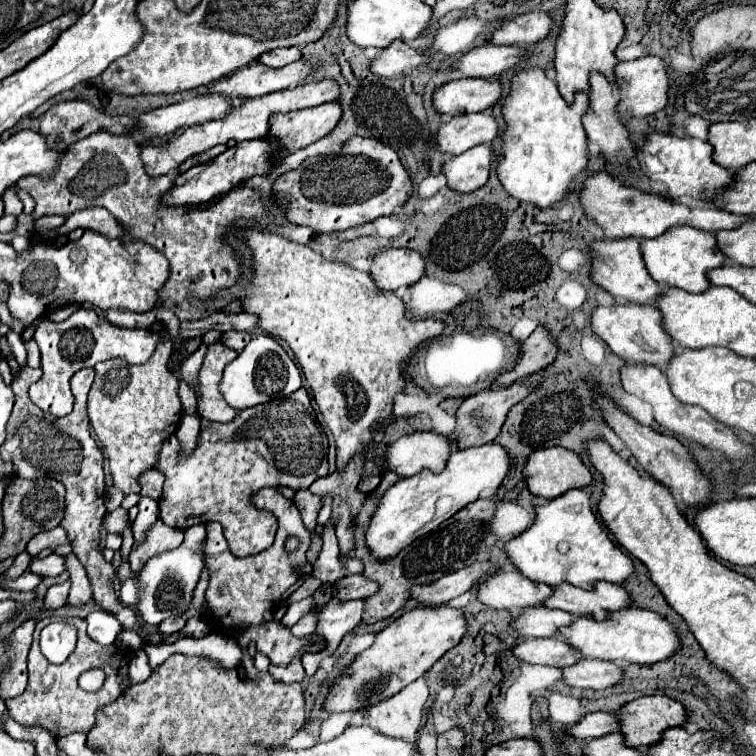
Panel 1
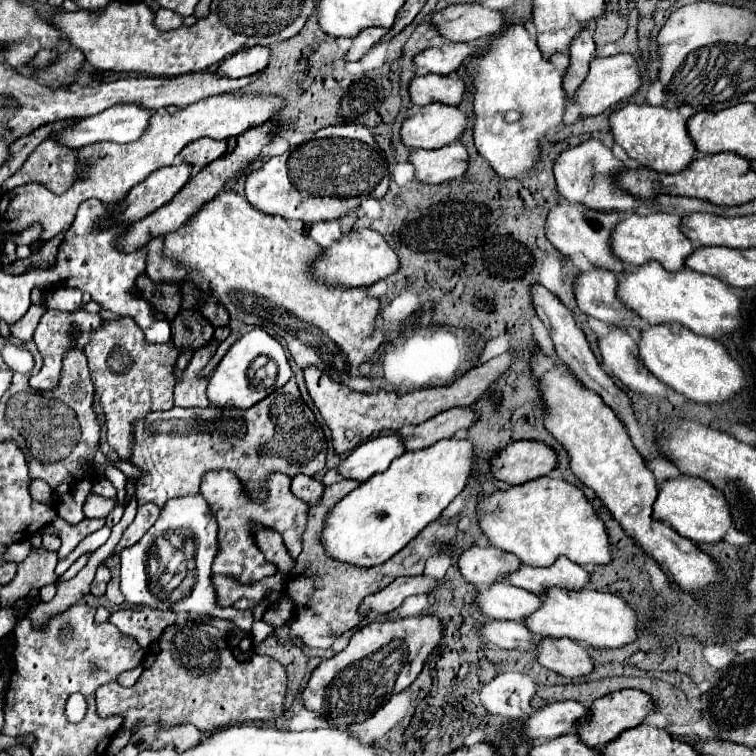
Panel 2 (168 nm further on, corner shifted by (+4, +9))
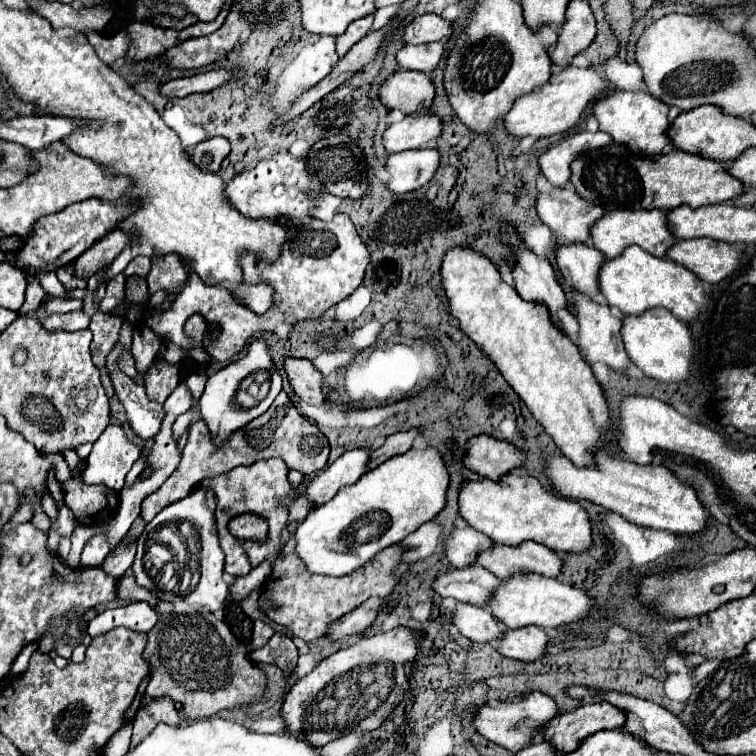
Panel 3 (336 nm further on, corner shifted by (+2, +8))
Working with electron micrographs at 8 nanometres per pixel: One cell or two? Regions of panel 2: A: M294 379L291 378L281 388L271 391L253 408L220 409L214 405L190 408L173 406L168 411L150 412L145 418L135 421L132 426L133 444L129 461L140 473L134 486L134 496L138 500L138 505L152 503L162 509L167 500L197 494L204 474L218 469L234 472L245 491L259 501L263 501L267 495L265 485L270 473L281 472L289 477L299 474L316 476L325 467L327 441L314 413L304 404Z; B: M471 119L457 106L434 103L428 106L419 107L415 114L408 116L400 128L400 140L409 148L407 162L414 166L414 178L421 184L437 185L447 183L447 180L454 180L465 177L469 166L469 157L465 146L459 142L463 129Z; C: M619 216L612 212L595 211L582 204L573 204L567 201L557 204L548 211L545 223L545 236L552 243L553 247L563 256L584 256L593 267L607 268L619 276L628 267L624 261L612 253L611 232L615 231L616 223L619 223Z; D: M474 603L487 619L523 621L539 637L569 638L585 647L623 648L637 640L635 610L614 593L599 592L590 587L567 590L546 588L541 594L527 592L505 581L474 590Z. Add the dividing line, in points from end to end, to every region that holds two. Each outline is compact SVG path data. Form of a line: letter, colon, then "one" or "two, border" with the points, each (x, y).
A: one
B: two, border (458, 141), (456, 140), (441, 147), (433, 147), (431, 149), (410, 149)
C: one
D: two, border (539, 595), (540, 604), (523, 621)

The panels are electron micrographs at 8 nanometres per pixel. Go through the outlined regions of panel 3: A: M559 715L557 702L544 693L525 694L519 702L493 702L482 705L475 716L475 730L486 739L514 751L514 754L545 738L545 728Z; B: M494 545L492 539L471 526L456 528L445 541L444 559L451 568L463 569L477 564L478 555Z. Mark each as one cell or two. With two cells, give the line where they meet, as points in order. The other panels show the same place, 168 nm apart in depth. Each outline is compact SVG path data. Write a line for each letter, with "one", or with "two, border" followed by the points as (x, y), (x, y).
A: one
B: one

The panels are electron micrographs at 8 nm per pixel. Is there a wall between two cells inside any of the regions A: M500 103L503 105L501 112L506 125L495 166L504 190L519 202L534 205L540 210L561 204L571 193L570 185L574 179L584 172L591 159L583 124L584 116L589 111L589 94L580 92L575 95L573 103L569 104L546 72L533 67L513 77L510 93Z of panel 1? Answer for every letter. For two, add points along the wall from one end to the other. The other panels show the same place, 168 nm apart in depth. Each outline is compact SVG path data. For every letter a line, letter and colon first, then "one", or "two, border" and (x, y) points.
A: one

